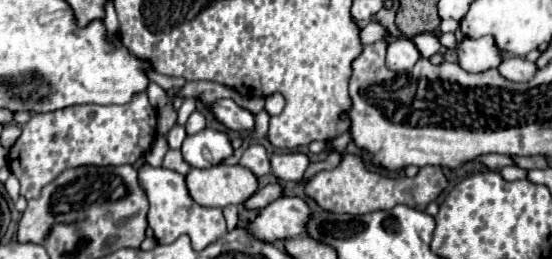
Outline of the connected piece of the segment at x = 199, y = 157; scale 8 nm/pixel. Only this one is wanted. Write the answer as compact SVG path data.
M203 129L195 135L187 135L181 153L191 167L207 169L211 165L217 165L221 159L229 157L233 153L233 147L223 131Z

